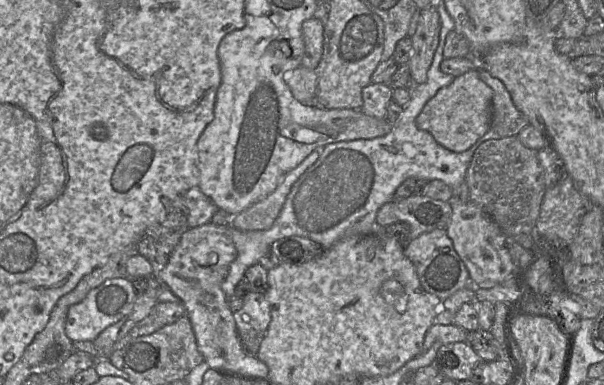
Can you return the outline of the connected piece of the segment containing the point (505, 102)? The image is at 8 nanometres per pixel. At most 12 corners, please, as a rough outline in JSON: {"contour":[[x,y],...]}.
{"contour":[[478,73],[493,91],[491,128],[517,136],[529,120],[517,109],[501,80]]}

